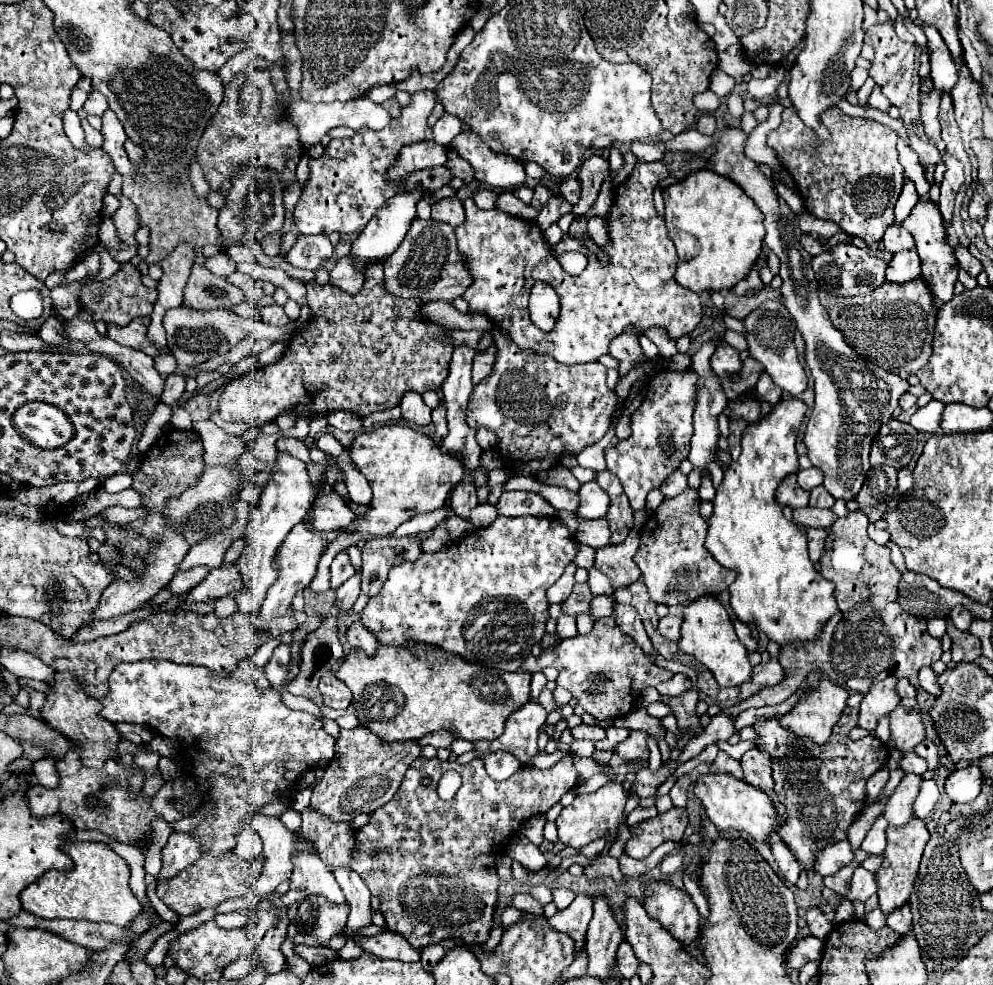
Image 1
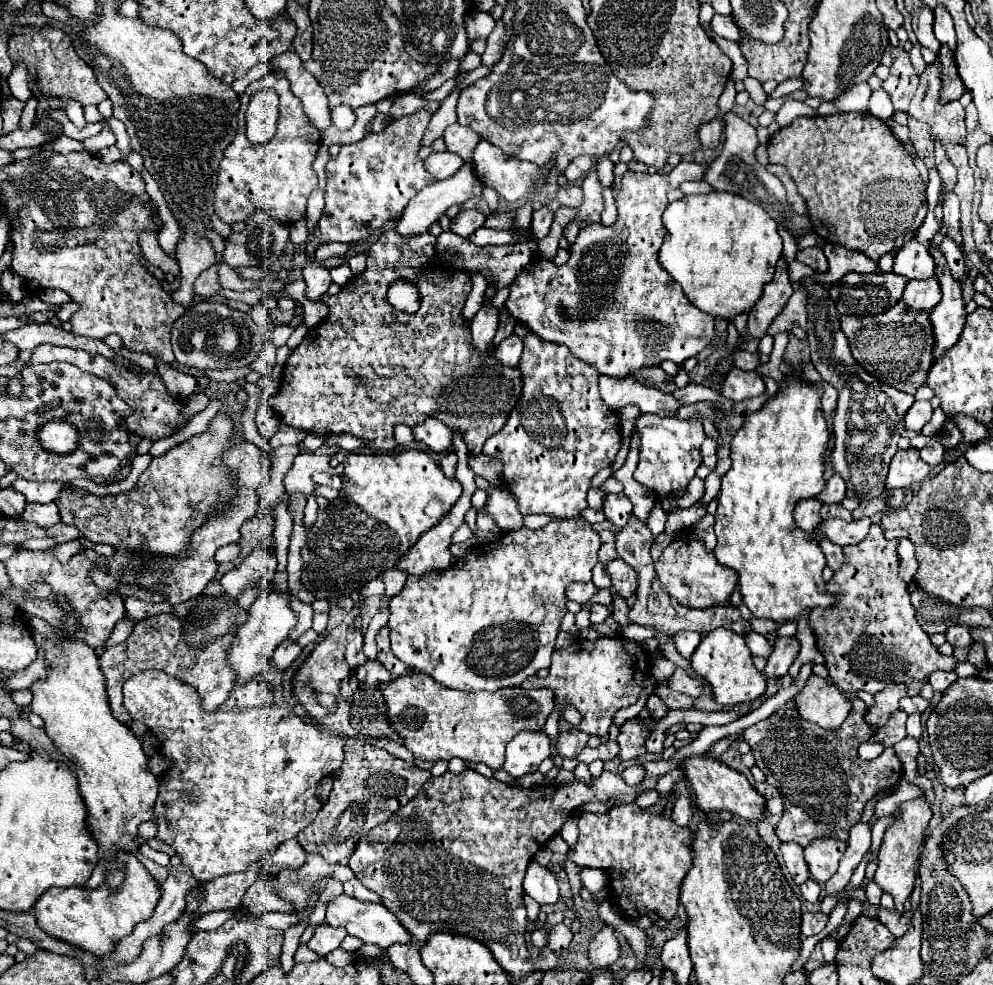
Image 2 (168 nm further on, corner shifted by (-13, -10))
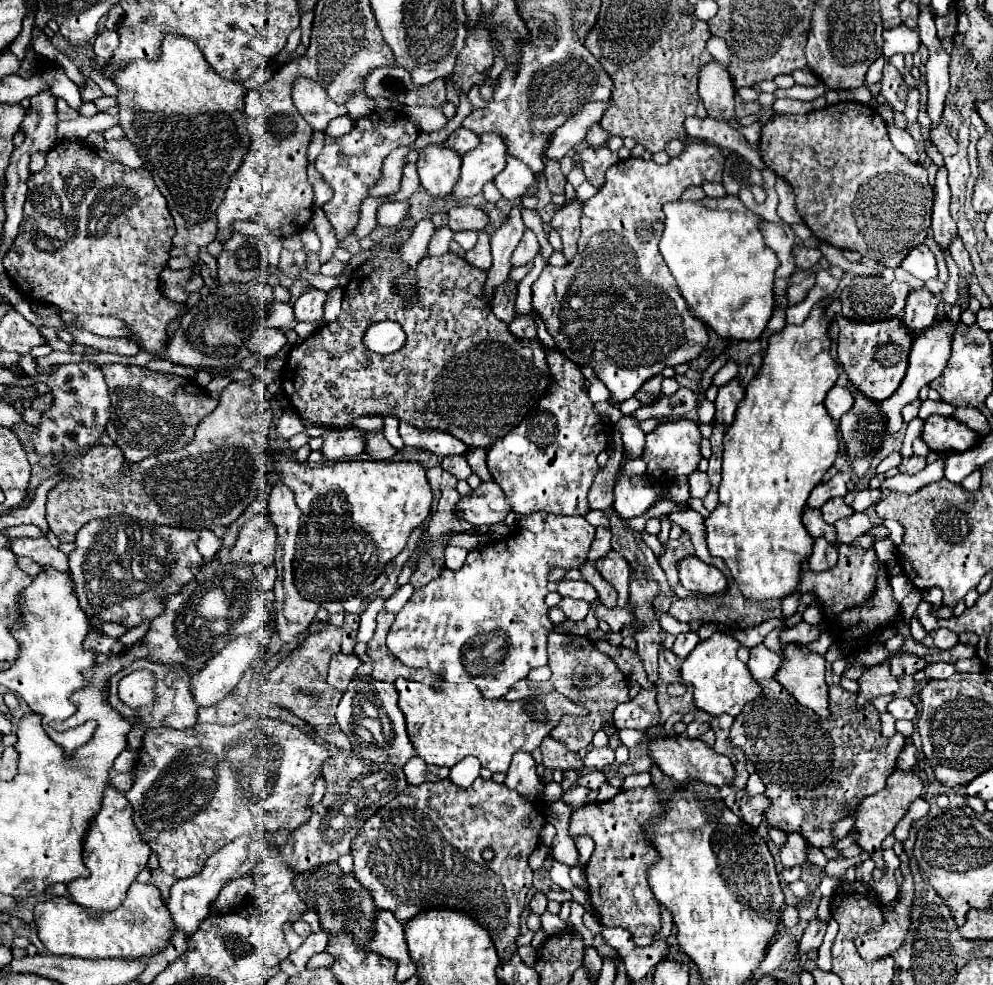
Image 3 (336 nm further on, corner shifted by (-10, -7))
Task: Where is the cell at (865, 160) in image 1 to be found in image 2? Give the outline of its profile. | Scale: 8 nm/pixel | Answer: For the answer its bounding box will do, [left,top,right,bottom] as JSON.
[767,111,927,261]

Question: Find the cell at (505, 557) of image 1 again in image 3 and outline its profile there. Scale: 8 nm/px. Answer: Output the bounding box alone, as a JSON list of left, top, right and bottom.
[386,512,596,698]

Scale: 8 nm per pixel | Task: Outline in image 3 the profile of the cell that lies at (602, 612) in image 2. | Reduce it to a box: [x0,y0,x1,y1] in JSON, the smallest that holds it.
[560,598,590,620]

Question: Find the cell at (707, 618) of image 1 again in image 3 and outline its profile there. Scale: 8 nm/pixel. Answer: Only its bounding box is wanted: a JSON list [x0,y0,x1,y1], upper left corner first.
[680,632,762,716]

